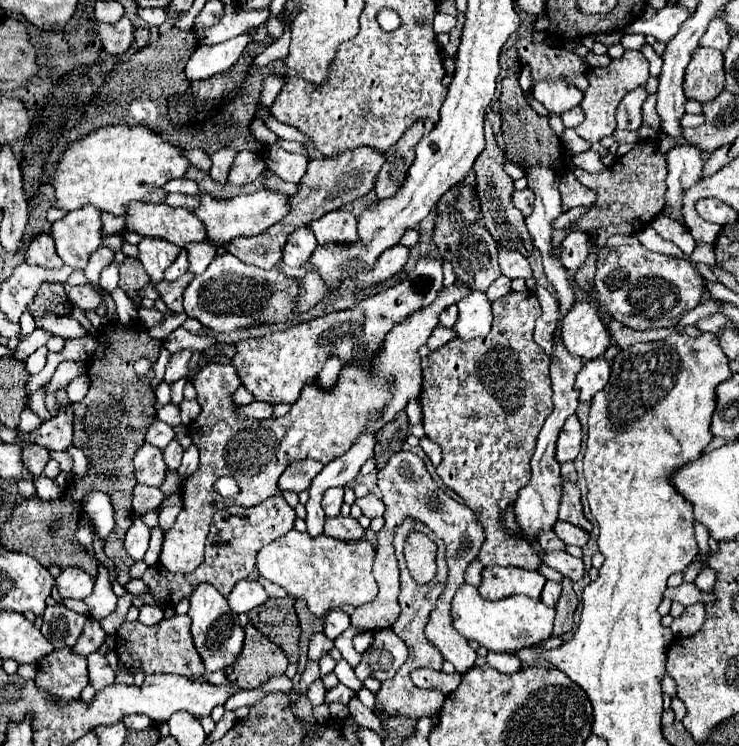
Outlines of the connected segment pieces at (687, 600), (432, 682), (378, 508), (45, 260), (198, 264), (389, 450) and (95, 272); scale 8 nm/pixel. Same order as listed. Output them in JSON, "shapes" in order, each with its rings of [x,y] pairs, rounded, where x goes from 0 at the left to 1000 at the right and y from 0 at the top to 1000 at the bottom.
{"shapes":[[[[920,783],[917,788],[901,788],[899,799],[920,807],[926,812],[934,812],[934,810],[942,810],[942,807],[950,807],[950,810],[966,807],[966,796],[953,796],[939,783]]],[[[560,898],[558,901],[558,914],[566,922],[590,922],[604,933],[622,917],[622,912],[625,906],[620,901],[614,903],[601,903],[593,898]]],[[[498,662],[498,665],[487,668],[487,670],[482,670],[482,676],[490,681],[490,689],[495,689],[498,694],[520,692],[520,684],[522,684],[520,673],[517,673],[517,670],[512,670],[506,662]]],[[[51,314],[43,319],[38,335],[35,335],[35,351],[38,354],[57,354],[60,359],[81,359],[87,351],[76,340],[73,322],[68,314]]],[[[268,324],[268,327],[254,327],[252,338],[254,338],[254,351],[257,351],[254,365],[260,365],[263,370],[271,370],[281,359],[284,349],[292,343],[292,330],[281,324]]],[[[539,552],[536,563],[525,566],[514,579],[512,579],[512,592],[509,592],[509,603],[506,603],[506,614],[509,614],[509,627],[520,627],[522,619],[528,617],[528,611],[533,611],[536,606],[544,603],[544,595],[549,592],[555,568],[552,568],[552,558],[549,552]]],[[[135,330],[119,349],[119,357],[114,362],[116,373],[124,375],[124,378],[133,378],[133,370],[138,365],[138,359],[143,359],[152,349],[154,349],[154,335],[143,332],[143,330]]]]}

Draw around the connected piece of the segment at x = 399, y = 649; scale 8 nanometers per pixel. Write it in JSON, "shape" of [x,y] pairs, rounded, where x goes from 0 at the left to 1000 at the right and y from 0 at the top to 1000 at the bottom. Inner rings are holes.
{"shape":[[[509,845],[506,861],[495,874],[490,874],[487,890],[479,895],[487,912],[509,909],[509,912],[528,912],[544,887],[549,885],[549,863],[528,845]]]}

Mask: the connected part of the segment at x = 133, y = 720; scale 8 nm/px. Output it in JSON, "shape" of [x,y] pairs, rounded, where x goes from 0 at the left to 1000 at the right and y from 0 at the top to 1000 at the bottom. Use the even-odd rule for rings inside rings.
{"shape":[[[184,957],[165,962],[165,968],[171,971],[173,979],[195,979],[206,971],[206,965],[200,960],[184,960]]]}

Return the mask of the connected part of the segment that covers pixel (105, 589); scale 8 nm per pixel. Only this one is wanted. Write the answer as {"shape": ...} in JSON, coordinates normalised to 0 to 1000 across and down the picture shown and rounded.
{"shape":[[[133,769],[133,777],[130,777],[130,788],[124,794],[124,799],[116,802],[116,810],[122,815],[122,826],[130,828],[130,831],[138,831],[141,826],[146,826],[149,820],[154,820],[157,815],[157,799],[149,788],[149,780],[146,780],[146,769],[143,772],[135,772]]]}

